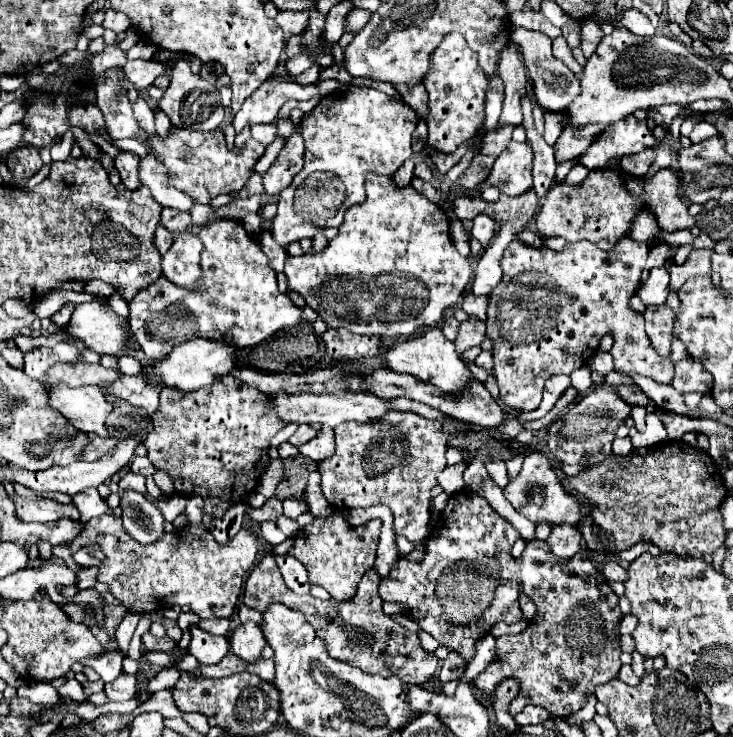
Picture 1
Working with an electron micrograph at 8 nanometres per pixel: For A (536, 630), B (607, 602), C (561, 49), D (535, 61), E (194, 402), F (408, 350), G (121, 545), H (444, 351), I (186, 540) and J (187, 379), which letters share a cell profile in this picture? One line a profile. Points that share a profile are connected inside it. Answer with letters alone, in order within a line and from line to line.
A B
C
D
E
F H
G I
J

